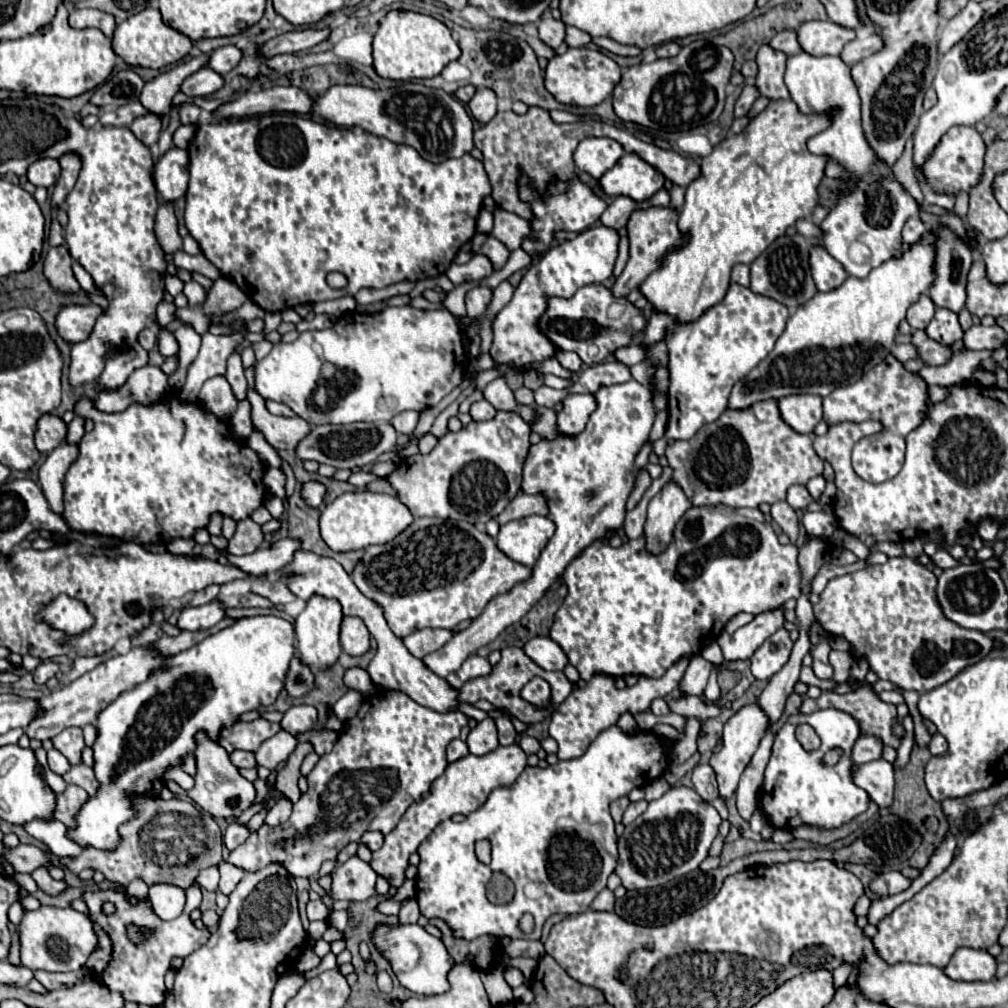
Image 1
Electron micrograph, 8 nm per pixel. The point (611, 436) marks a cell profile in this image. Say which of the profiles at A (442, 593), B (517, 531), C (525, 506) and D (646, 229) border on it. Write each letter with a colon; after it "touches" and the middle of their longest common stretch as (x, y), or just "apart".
A: touches (503, 592)
B: touches (549, 540)
C: touches (538, 494)
D: apart

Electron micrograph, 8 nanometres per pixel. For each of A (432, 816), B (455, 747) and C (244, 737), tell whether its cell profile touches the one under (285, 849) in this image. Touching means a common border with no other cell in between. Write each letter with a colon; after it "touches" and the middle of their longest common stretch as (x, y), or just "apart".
A: touches (414, 802)
B: touches (446, 749)
C: apart

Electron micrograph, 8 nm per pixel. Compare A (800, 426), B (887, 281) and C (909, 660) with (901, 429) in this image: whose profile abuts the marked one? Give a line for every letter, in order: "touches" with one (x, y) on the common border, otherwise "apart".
A: touches (822, 408)
B: touches (857, 380)
C: apart

